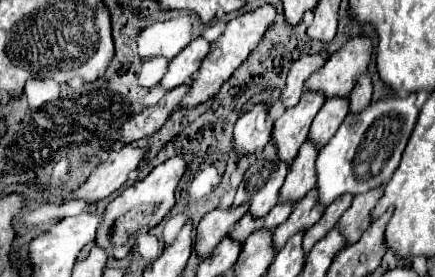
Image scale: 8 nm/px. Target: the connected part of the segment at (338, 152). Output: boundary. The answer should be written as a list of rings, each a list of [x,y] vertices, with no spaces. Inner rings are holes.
[[[415,95],[407,97],[387,97],[383,101],[371,103],[363,115],[347,117],[335,139],[319,151],[317,157],[317,205],[327,207],[343,193],[359,195],[375,187],[383,187],[395,173],[401,153],[417,121],[419,109],[415,107]]]

